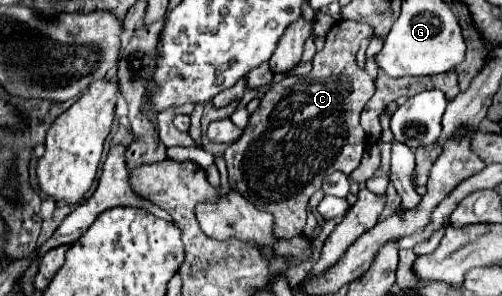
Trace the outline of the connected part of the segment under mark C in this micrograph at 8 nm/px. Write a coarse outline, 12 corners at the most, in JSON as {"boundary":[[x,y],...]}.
{"boundary":[[331,27],[311,73],[263,95],[225,149],[229,185],[301,235],[307,201],[351,175],[375,81],[371,27]]}

